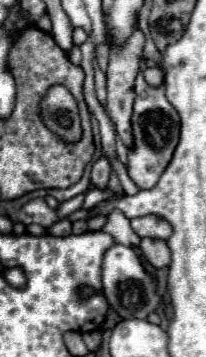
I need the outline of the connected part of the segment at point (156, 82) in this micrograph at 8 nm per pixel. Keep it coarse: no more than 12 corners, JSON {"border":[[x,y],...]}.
{"border":[[158,66],[144,70],[148,86],[158,88],[164,82],[164,72]]}

